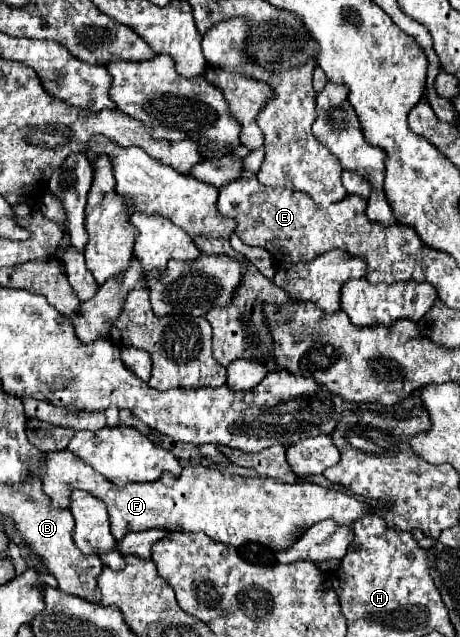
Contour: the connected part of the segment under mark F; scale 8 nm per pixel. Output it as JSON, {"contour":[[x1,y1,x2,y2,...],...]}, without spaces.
{"contour":[[59,450,59,452,47,452,45,468,39,474,43,480,43,492,51,498,53,506,57,506,57,508,67,508,69,486,85,490,85,492,93,494,95,498,99,498,107,506,111,534,115,536,115,540,121,540,129,532,151,530,151,528,169,530,169,532,185,530,185,532,205,532,209,538,213,538,213,542,221,542,221,544,227,544,233,548,239,548,247,542,259,542,259,544,265,544,279,552,279,550,291,548,305,528,309,528,321,520,333,518,339,526,349,526,357,518,375,514,375,510,371,506,361,504,353,496,337,492,337,490,329,490,329,488,313,484,313,482,299,480,295,484,285,484,285,482,277,482,273,478,259,478,259,476,245,478,245,476,237,476,237,474,221,474,219,470,211,470,201,464,185,466,178,477,163,474,157,482,129,484,129,486,117,488,109,480,105,480,101,474,97,474,91,466,81,462,81,458,77,458,75,454,69,454,69,450]]}

